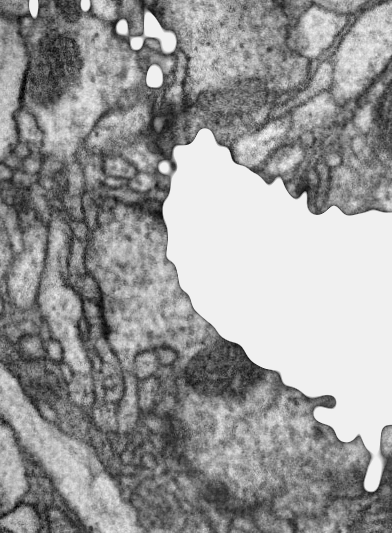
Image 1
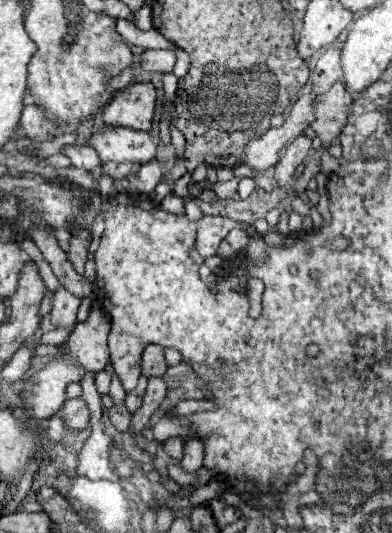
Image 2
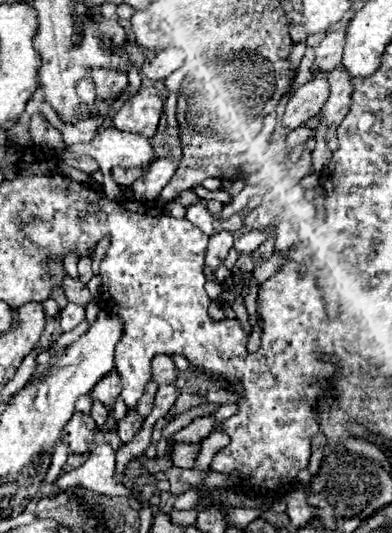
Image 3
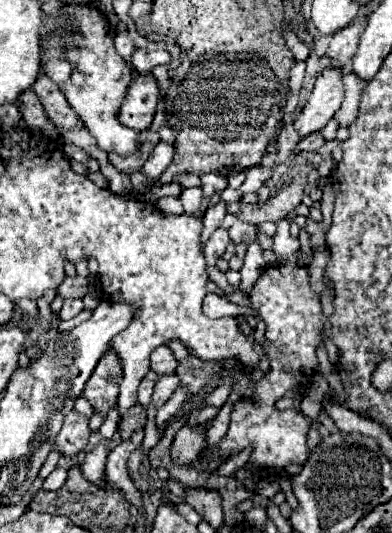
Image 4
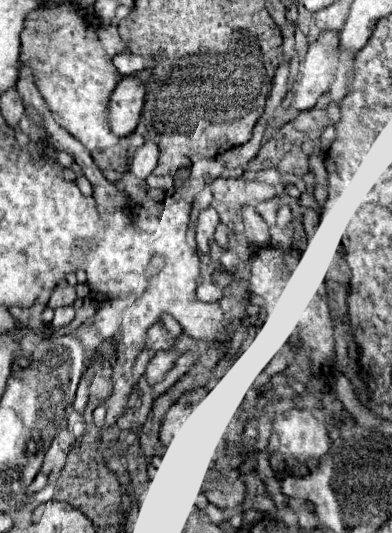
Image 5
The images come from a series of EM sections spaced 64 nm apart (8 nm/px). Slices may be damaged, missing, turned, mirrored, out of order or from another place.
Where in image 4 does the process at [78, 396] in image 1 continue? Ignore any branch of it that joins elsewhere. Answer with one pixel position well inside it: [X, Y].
[74, 436]

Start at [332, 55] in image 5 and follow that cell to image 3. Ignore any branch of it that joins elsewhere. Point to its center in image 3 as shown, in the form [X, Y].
[308, 99]

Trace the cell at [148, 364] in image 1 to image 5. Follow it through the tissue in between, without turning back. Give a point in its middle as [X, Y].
[159, 340]

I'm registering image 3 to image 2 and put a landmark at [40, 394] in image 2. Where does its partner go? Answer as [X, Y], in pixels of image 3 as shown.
[45, 402]

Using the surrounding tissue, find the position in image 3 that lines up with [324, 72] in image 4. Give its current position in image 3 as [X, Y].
[319, 64]

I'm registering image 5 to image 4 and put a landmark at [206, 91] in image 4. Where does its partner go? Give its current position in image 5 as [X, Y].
[189, 95]

